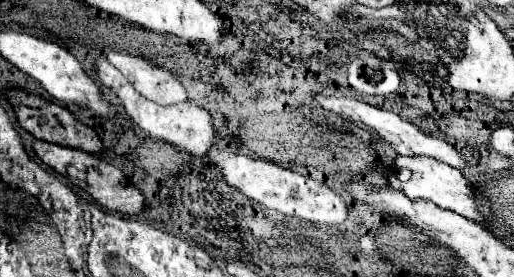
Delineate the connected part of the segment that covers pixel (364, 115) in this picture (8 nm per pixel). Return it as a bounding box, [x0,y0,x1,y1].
[316,93,468,171]

